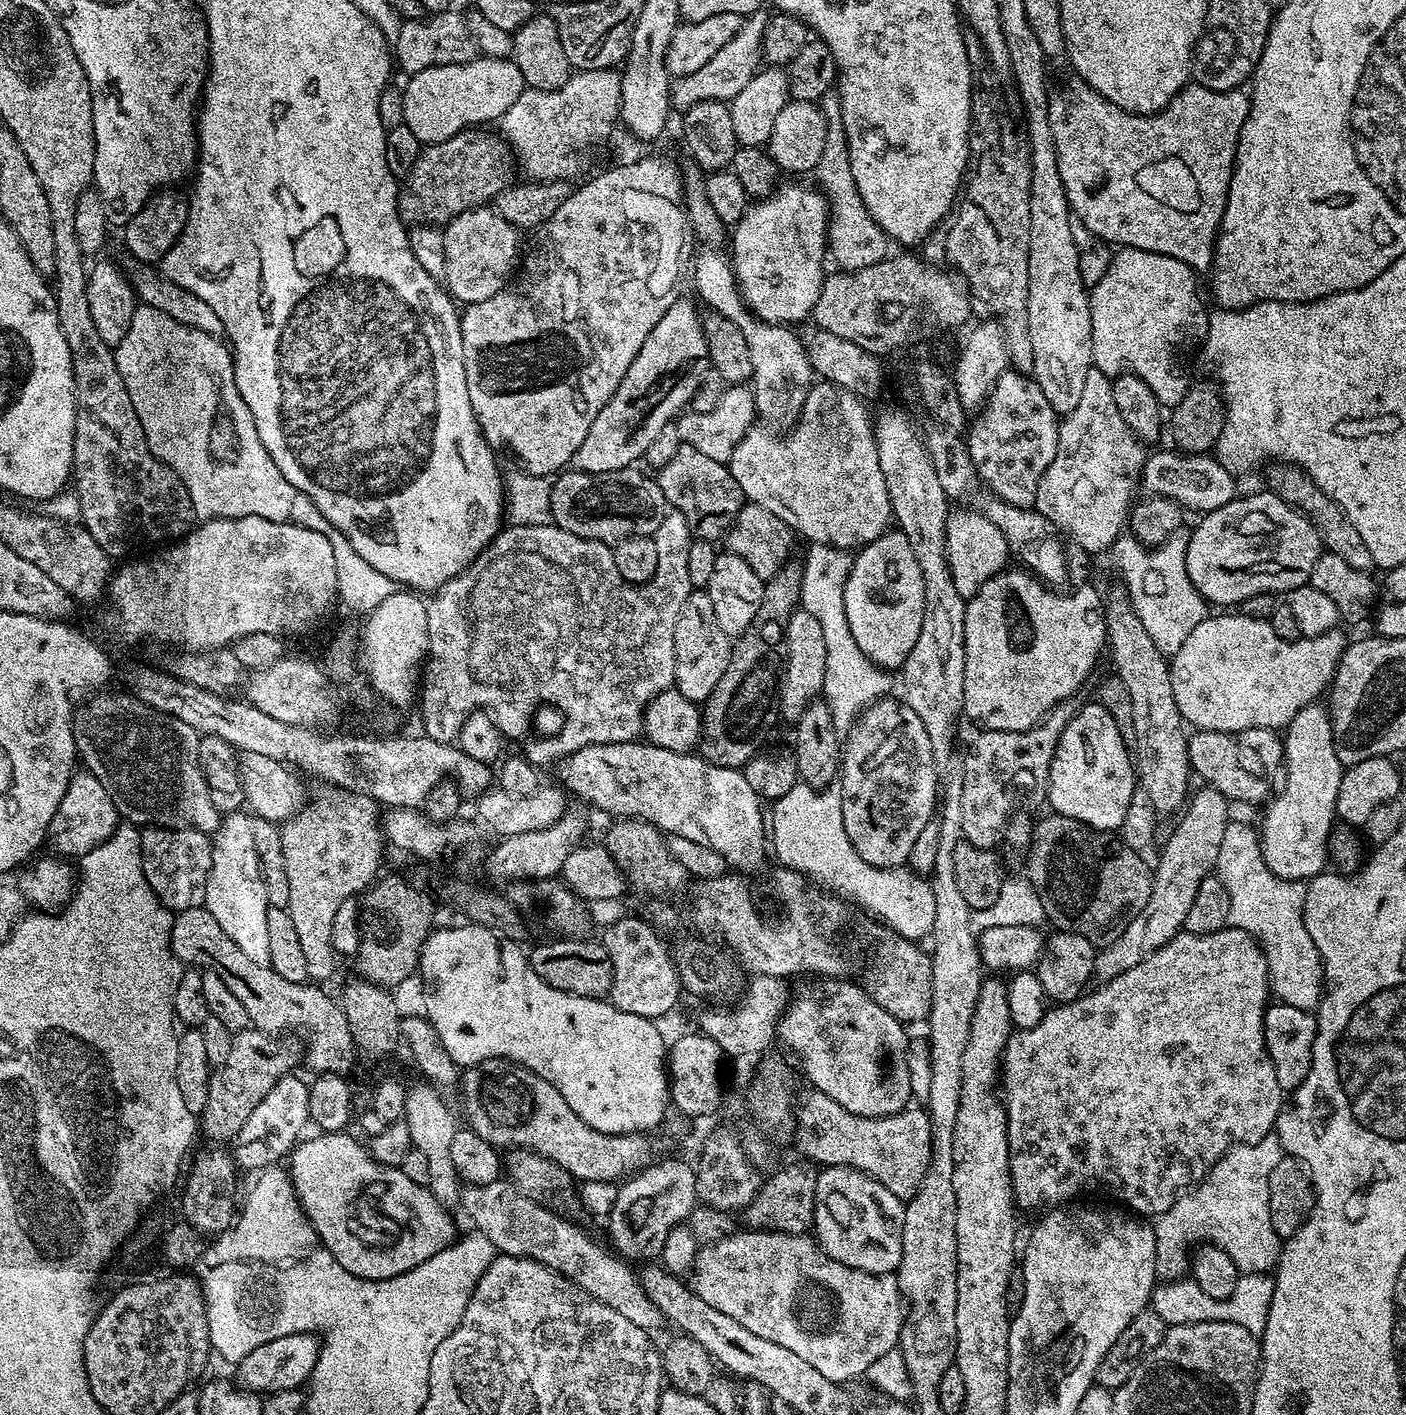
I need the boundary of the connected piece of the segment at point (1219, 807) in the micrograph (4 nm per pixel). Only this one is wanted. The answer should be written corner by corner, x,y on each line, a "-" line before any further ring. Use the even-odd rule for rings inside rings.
1204,786
1201,789
1183,809
1179,817
1181,820
1169,834
1156,864
1154,860
1150,902
1142,906
1142,914
1138,914
1138,918
1134,918
1134,922
1130,922
1130,926
1126,926
1126,930
1122,930
1122,934
1114,938
1114,942
1097,951
1092,971
1097,981
1112,980
1118,974
1131,970
1138,966
1138,962
1154,954
1154,950
1166,946
1166,942
1180,935
1186,922
1186,914
1194,903
1194,894
1198,894
1198,886
1202,886
1207,876
1213,875
1218,862
1218,849
1222,847
1222,834
1226,832
1226,826
1230,822
1230,801
1216,788

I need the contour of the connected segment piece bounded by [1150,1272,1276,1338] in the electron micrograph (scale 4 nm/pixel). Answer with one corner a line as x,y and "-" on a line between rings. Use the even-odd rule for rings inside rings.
1250,1272
1241,1275
1238,1286
1230,1298
1210,1298
1191,1278
1181,1278
1157,1283
1152,1289
1151,1311
1162,1318
1165,1325
1189,1324
1190,1322
1234,1322
1246,1326
1250,1334
1263,1337
1266,1330
1266,1318
1270,1318
1270,1302
1274,1302
1275,1279
1267,1272

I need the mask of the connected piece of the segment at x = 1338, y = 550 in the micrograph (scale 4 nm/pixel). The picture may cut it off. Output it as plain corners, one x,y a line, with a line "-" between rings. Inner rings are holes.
1272,462
1267,465
1267,468
1267,491
1272,492
1275,496
1280,496
1286,503
1293,504
1299,512
1303,512
1308,517
1308,521
1318,530
1324,552
1343,558
1348,565
1354,566
1354,570
1362,570
1367,573
1373,571
1374,565
1370,558
1370,549
1363,541
1362,534
1358,534
1354,522
1350,522
1350,518
1346,518
1342,506
1338,506
1338,502
1334,502
1334,498
1330,498
1330,494
1322,491
1310,477
1305,476
1301,468
1297,468
1294,464

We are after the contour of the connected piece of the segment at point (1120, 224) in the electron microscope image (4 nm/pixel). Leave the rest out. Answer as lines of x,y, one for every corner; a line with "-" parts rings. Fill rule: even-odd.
1072,78
1061,92
1053,91
1048,97
1048,121
1058,154
1058,170
1062,174
1062,186
1066,190
1068,205
1072,207
1072,215
1083,222
1086,230
1090,230
1097,241
1107,242
1109,245
1120,248
1137,248
1150,250
1154,254
1166,254
1170,258
1178,258
1178,262
1186,262
1198,274
1207,273
1211,269
1212,259
1216,253
1216,236
1220,233
1222,214
1226,210
1232,168
1236,165
1236,143
1251,109
1252,102
1247,91
1219,92
1201,84
1189,82
1161,112
1140,116
1136,112
1122,110
1122,106
1114,106
1114,102
1098,94
1098,90
1094,90
1085,80

